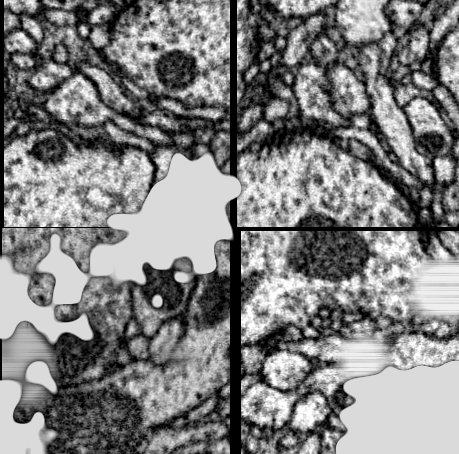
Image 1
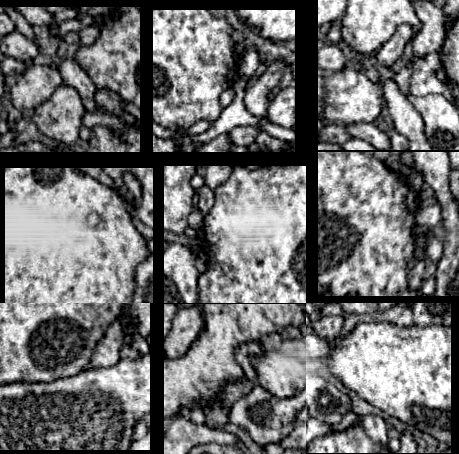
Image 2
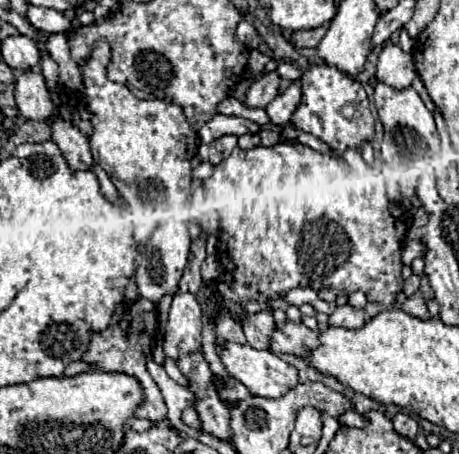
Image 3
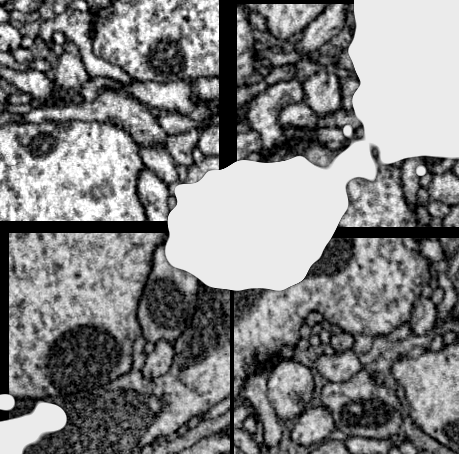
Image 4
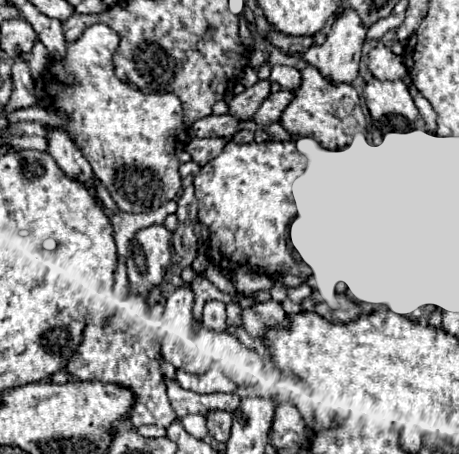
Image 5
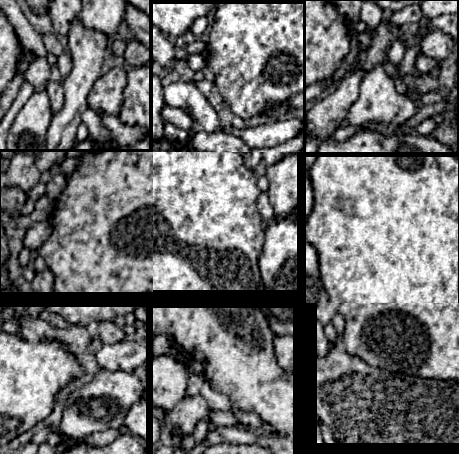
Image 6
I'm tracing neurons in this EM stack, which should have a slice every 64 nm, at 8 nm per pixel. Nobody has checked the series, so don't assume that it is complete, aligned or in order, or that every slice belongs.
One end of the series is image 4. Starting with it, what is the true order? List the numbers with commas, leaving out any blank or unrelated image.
4, 6, 1, 2, 3, 5

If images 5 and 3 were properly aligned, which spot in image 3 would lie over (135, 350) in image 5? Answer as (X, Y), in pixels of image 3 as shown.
(132, 344)

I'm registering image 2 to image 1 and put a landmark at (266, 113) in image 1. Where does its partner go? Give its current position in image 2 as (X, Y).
(243, 132)

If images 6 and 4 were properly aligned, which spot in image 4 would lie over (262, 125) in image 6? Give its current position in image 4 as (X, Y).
(182, 115)

